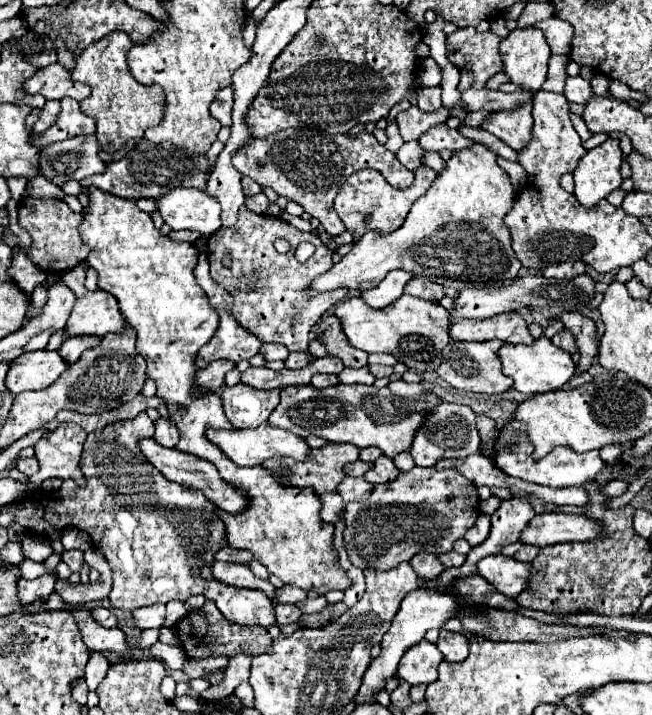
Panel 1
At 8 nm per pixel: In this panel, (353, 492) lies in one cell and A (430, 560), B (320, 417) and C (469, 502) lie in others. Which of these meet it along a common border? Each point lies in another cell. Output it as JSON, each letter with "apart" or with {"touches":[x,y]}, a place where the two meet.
{"A":"apart","B":"apart","C":{"touches":[363,500]}}

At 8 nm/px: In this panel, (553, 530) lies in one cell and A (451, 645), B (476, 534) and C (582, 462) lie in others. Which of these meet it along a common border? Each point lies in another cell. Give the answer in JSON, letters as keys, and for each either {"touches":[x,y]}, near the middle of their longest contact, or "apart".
{"A":"apart","B":"apart","C":"apart"}

